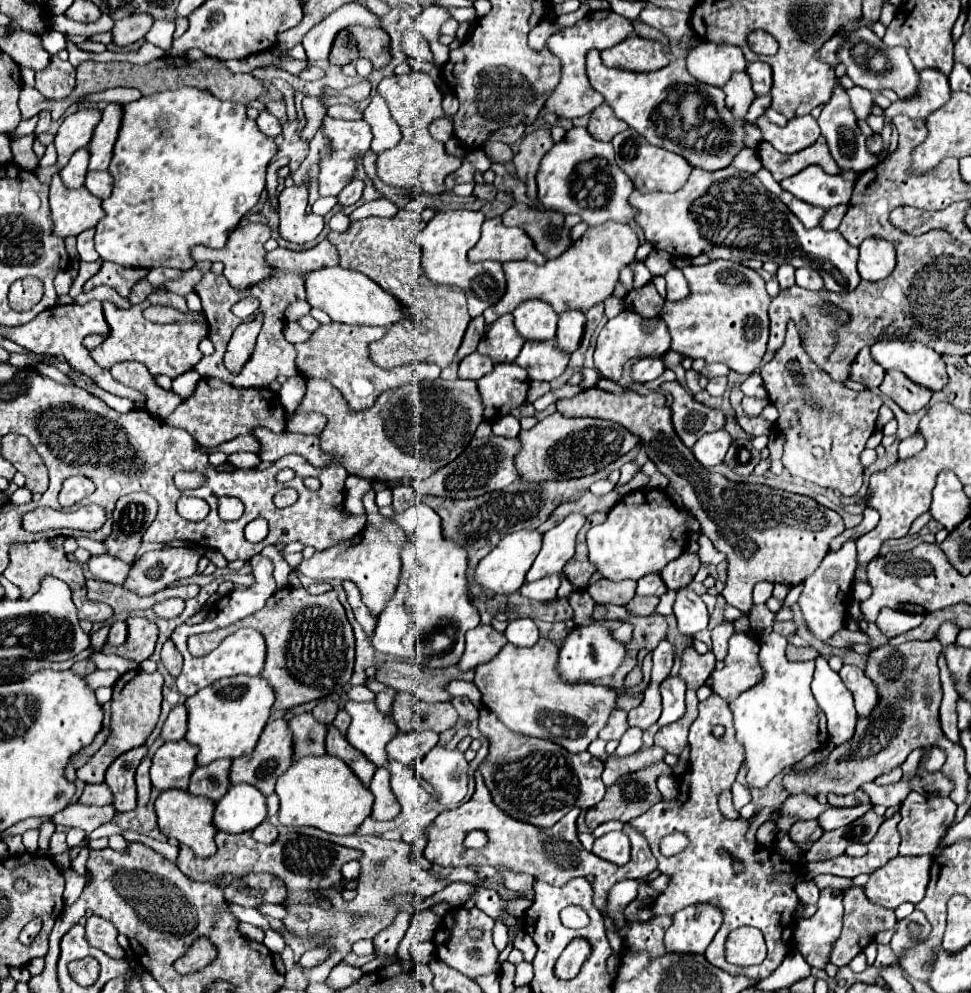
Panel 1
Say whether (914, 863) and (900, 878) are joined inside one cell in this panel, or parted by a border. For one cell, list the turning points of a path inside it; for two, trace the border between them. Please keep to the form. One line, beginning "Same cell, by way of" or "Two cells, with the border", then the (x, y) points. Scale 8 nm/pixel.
Same cell, by way of (909, 871)

